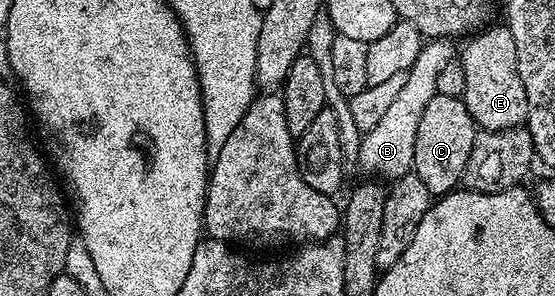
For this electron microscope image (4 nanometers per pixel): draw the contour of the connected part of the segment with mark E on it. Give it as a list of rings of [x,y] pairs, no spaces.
[[[504,23],[488,28],[478,31],[462,52],[460,49],[459,59],[467,81],[463,99],[478,129],[494,132],[520,128],[526,123],[529,107],[527,94],[523,90],[523,78],[519,78],[515,38],[511,38],[511,30]]]

